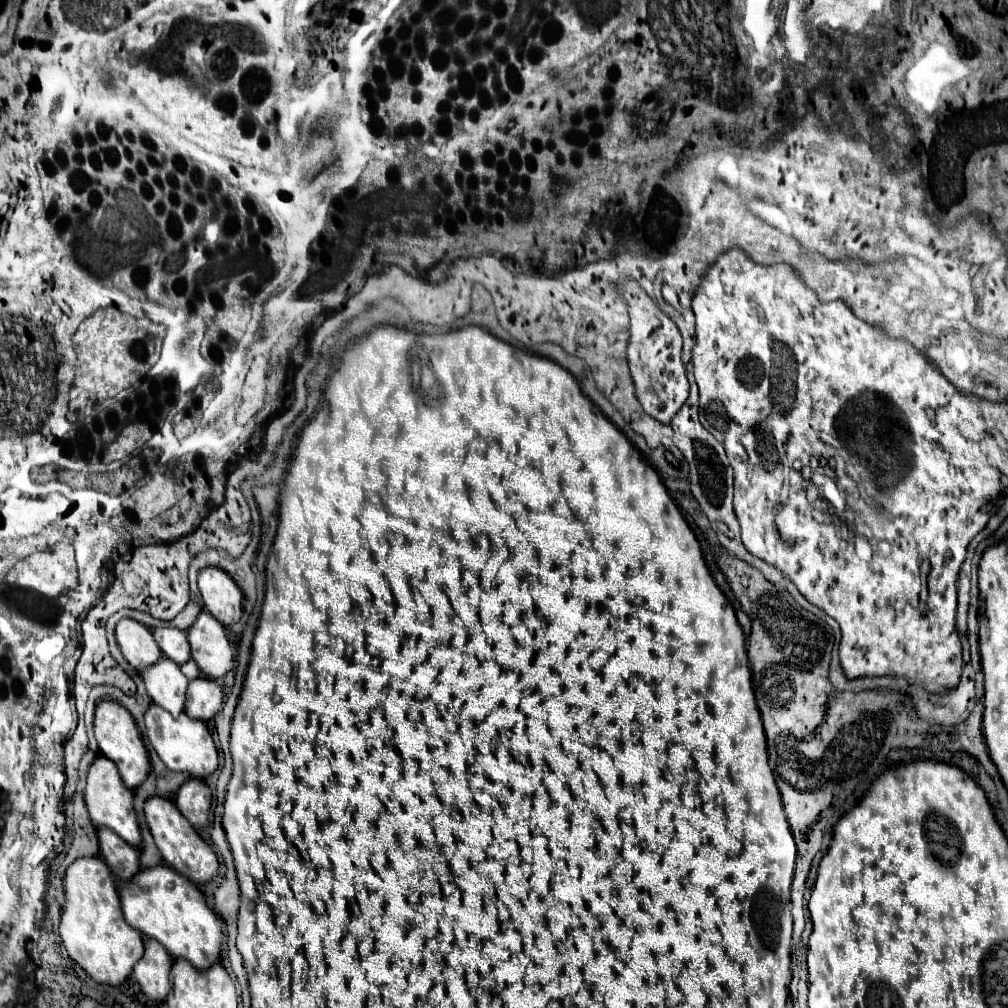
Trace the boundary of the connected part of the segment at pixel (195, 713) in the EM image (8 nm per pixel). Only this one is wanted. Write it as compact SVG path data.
M198 677L188 685L184 713L198 721L210 721L220 711L222 701L224 695L220 685L214 679Z

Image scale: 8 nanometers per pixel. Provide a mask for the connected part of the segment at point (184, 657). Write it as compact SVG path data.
M174 627L154 629L154 639L160 645L162 653L170 657L174 663L184 665L190 659L190 643L186 641L186 633Z

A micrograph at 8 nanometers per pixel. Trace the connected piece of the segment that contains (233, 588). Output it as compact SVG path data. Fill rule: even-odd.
M218 567L202 569L198 575L198 589L204 599L206 611L210 611L222 625L234 625L242 617L242 591Z

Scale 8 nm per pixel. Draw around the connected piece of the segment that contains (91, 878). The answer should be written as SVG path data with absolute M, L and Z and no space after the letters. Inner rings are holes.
M100 857L76 859L66 871L64 891L66 905L62 909L60 937L70 959L96 983L122 985L130 977L138 957L142 957L144 937L124 921L118 889L108 865Z

